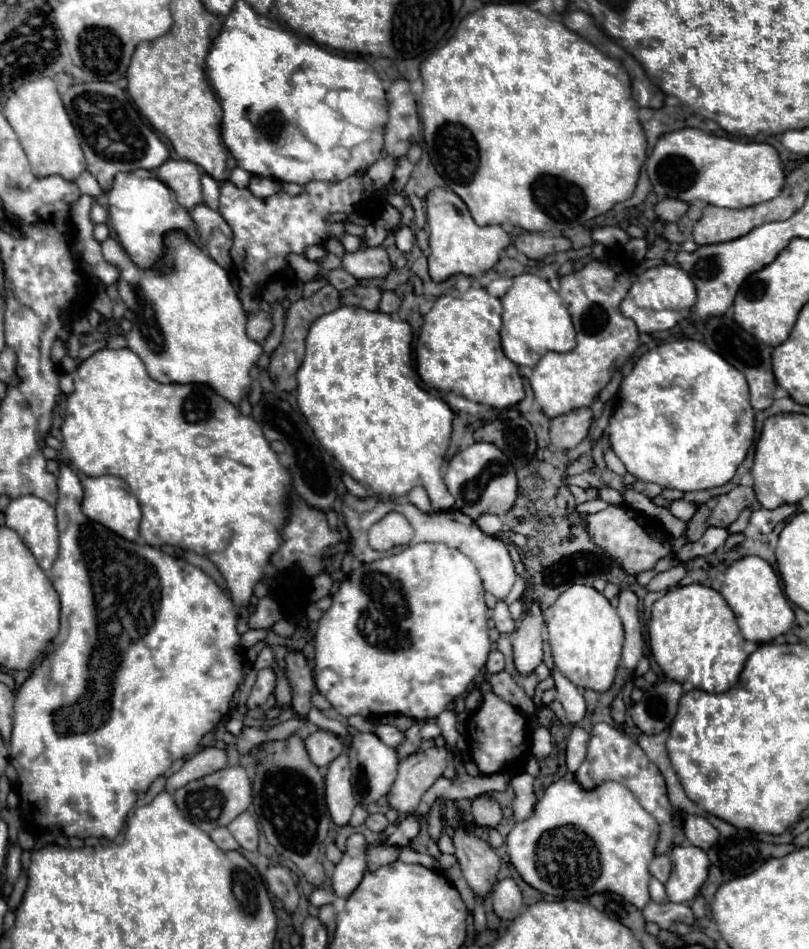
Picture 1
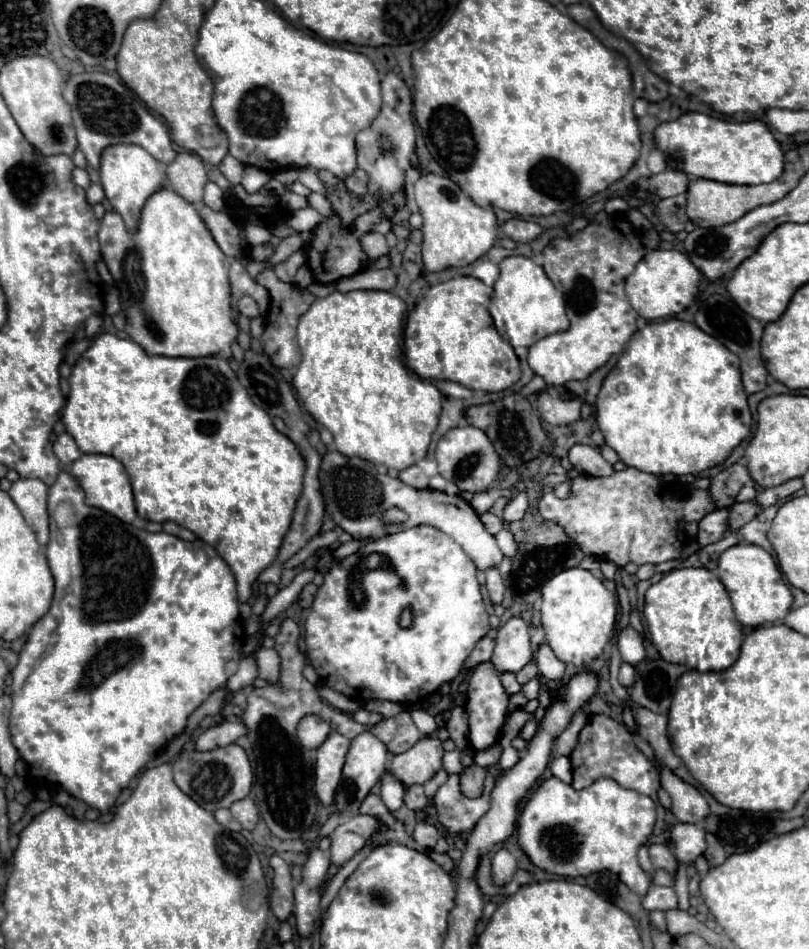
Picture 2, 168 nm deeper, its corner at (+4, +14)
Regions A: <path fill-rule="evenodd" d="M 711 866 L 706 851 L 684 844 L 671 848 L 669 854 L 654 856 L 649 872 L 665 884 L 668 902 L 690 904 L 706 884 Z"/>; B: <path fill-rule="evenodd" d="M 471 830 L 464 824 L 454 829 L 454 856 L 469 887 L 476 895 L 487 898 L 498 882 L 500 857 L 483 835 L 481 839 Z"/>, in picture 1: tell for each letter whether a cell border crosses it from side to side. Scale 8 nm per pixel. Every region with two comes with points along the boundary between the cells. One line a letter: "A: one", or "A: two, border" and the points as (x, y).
A: two, border (668, 854), (671, 870), (665, 884)
B: one

